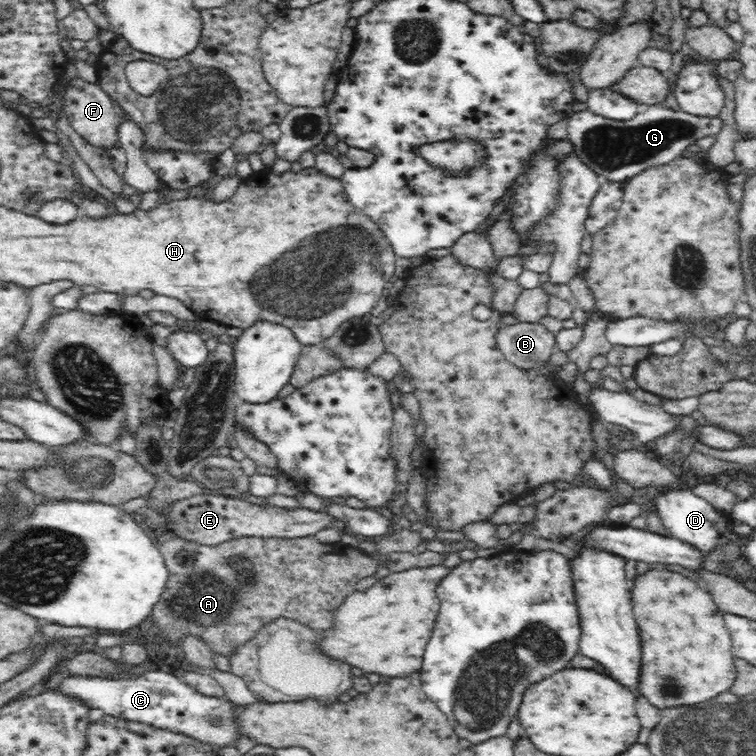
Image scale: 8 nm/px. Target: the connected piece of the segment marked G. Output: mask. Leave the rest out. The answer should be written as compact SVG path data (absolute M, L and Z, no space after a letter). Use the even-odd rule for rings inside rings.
M664 104L649 105L644 112L634 114L628 120L598 116L585 107L570 115L568 119L567 141L573 146L573 152L597 175L602 174L609 181L616 182L625 182L643 170L670 162L673 158L680 156L688 146L696 144L696 140L700 140L704 136L714 137L722 128L722 121L719 117L699 117L680 108L669 108Z

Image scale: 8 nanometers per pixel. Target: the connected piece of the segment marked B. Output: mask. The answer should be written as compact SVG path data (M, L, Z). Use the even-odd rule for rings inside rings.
M522 321L513 325L498 325L495 332L495 340L505 360L521 369L526 369L529 366L540 368L546 360L550 360L552 354L559 350L556 344L555 334L538 322Z

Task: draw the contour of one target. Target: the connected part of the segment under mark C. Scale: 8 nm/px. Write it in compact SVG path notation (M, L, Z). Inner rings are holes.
M154 668L150 672L136 672L130 678L108 680L106 677L66 677L60 688L66 696L86 701L90 708L100 709L106 714L126 718L128 721L142 721L142 724L152 725L154 728L184 733L204 743L220 744L219 748L238 738L238 734L234 732L234 718L230 716L226 700L202 695L186 683L178 682L178 677L174 674Z

